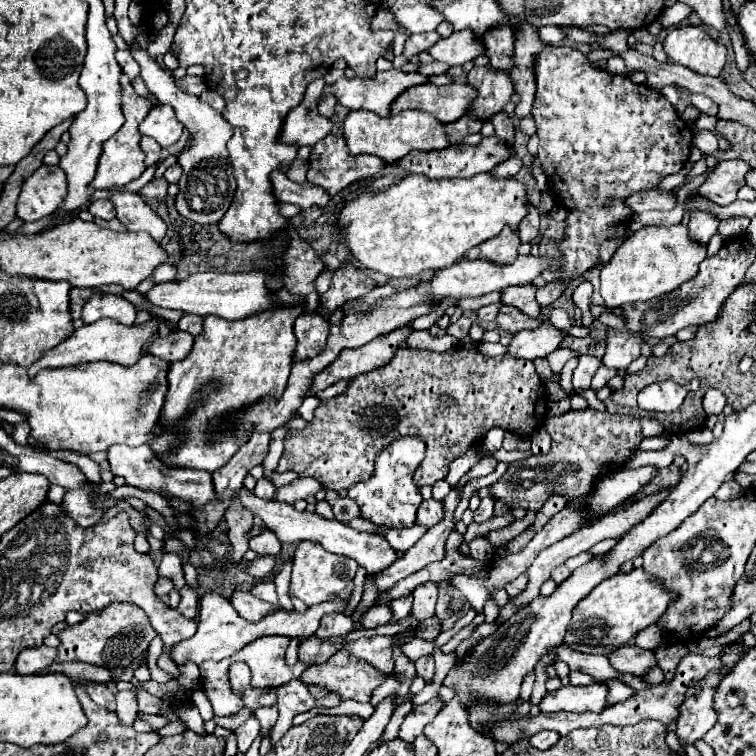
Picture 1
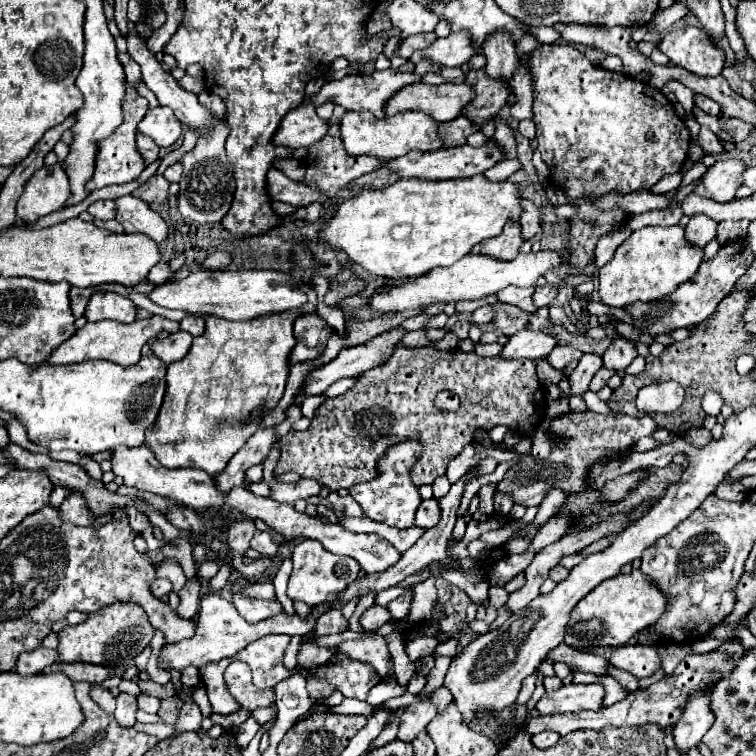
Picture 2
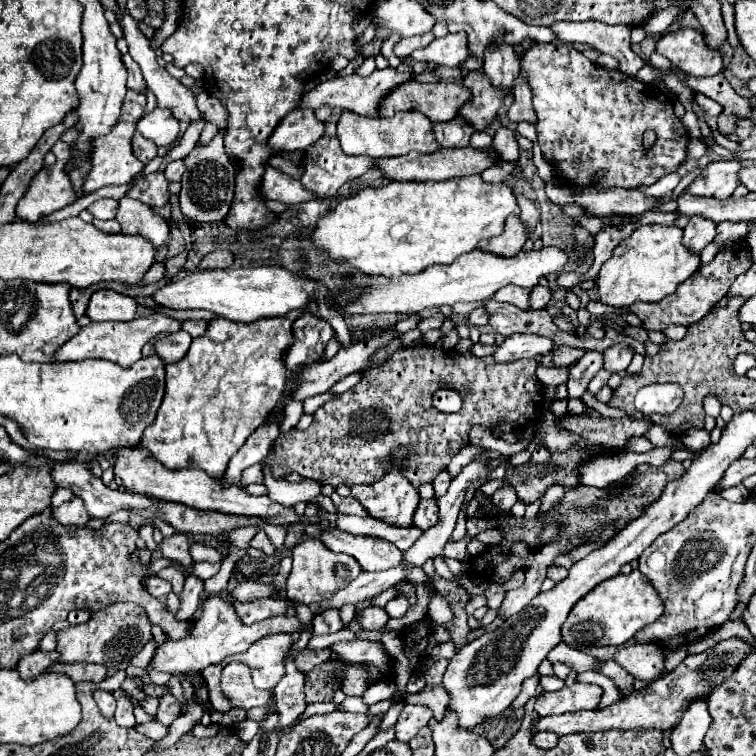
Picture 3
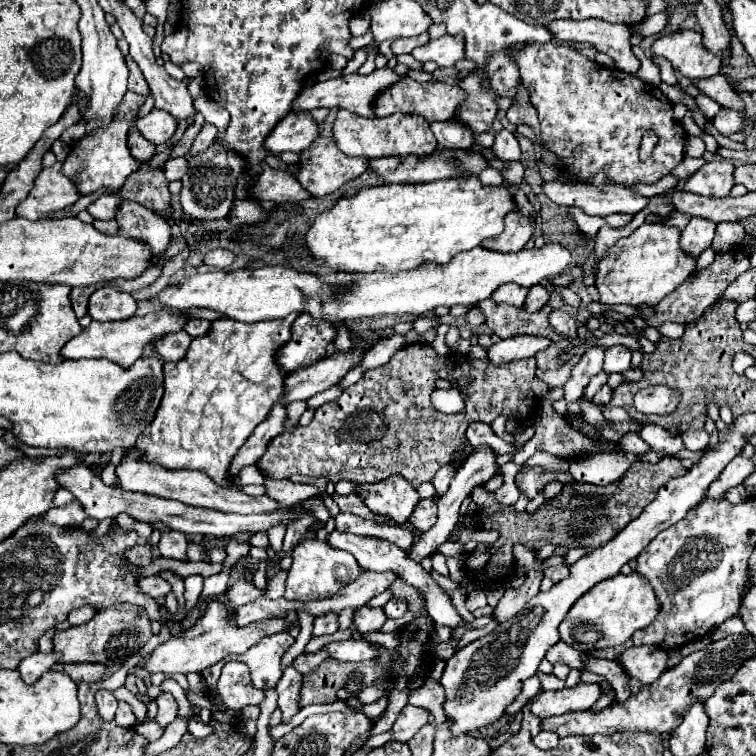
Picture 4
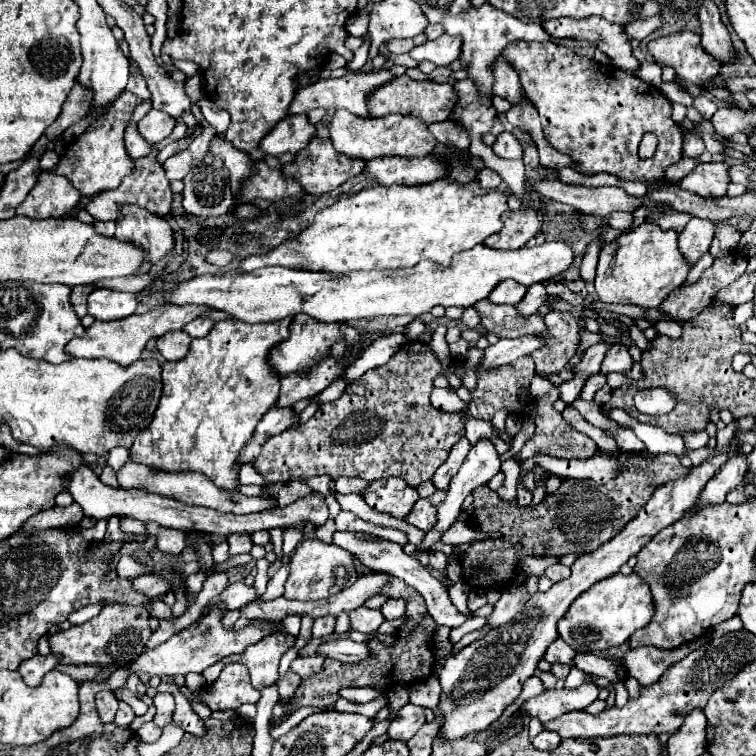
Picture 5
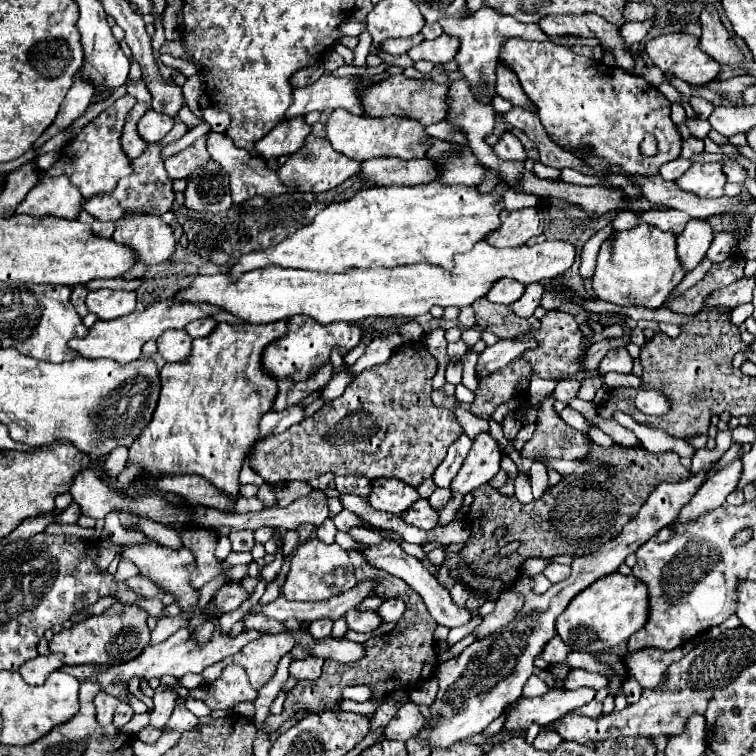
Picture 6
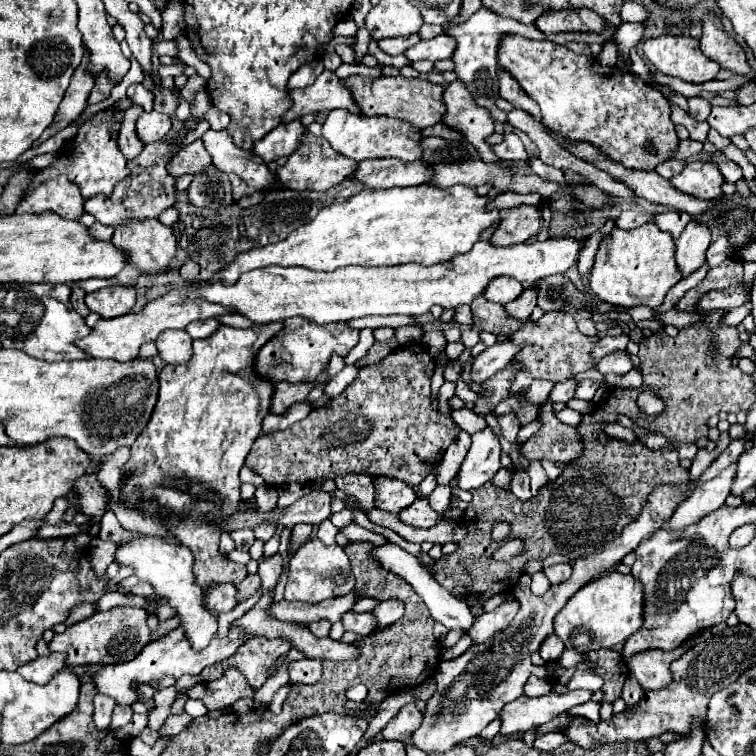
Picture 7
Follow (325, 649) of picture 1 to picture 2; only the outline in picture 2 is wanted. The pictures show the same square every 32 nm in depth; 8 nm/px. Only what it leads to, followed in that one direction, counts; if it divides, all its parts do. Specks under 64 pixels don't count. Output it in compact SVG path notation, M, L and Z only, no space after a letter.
M308 638L308 640L300 646L298 666L302 666L304 670L310 670L310 668L316 668L316 666L326 664L334 654L336 654L336 648L318 646L318 644L314 644L312 638Z

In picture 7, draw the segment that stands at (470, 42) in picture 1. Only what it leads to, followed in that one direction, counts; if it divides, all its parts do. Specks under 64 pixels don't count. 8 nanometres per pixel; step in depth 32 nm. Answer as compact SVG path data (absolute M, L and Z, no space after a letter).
M440 34L432 40L420 40L416 46L408 48L404 54L408 56L408 60L416 62L416 60L446 60L452 58L452 52L456 50L456 40L452 40L446 34Z

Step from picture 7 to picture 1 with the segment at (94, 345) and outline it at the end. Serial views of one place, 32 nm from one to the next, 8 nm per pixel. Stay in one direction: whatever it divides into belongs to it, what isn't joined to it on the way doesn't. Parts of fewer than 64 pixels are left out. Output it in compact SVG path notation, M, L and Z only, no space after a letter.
M108 318L98 320L96 324L88 324L88 326L74 330L74 334L68 336L68 340L64 340L56 348L48 350L40 360L36 360L28 368L28 376L36 376L38 372L48 370L48 368L68 368L68 366L80 366L80 364L98 362L98 360L132 366L142 356L140 350L148 342L148 338L154 334L154 330L158 330L158 320L148 320L142 326L120 326L118 322L108 320Z

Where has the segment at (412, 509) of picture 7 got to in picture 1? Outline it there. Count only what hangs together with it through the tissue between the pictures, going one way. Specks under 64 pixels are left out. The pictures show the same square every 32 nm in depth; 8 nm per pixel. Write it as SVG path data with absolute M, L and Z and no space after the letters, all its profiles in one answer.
M430 498L430 500L424 500L424 502L420 504L416 524L422 524L422 526L428 526L428 528L430 528L430 526L438 524L438 522L442 520L442 516L444 516L444 506L442 506L442 502Z

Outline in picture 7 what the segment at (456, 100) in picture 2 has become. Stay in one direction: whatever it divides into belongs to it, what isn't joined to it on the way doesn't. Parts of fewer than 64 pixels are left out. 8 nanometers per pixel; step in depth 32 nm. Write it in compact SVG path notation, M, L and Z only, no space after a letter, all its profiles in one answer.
M350 76L346 78L346 86L350 86L362 114L366 116L392 116L400 120L408 120L418 128L434 126L446 114L446 106L442 102L444 86L432 84L424 78L368 78L368 76Z

